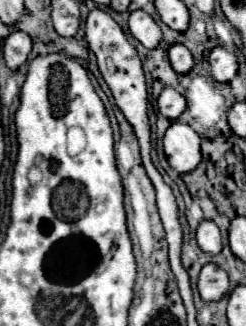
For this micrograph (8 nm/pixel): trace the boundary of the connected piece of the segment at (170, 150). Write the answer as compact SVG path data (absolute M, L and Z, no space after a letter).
M173 122L163 138L165 154L169 164L179 172L187 174L201 162L201 138L199 134L181 122Z

